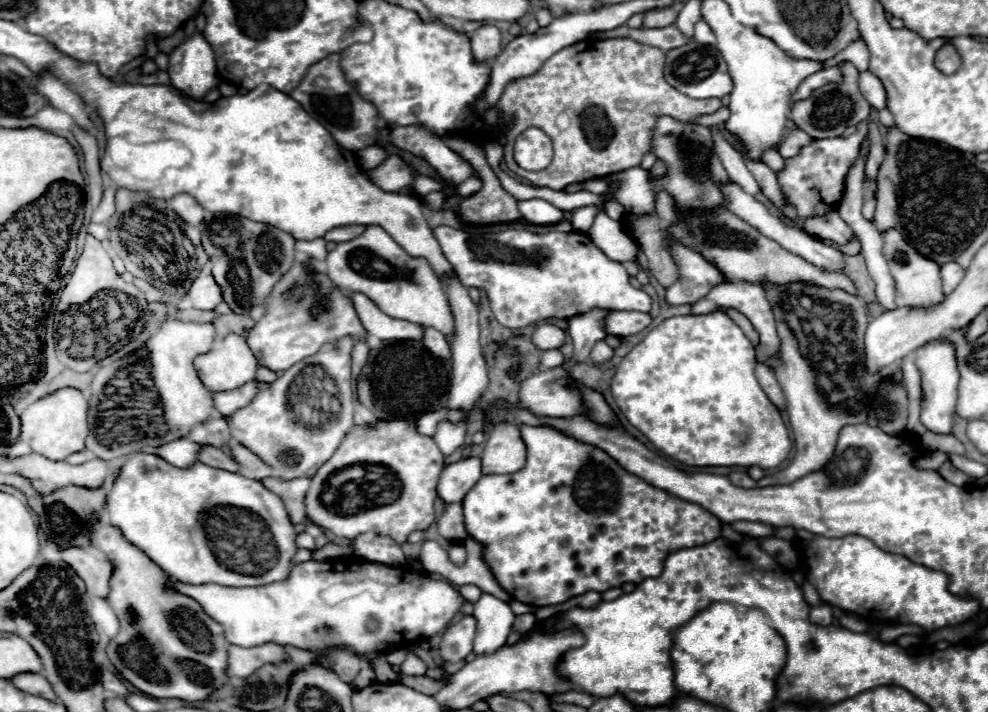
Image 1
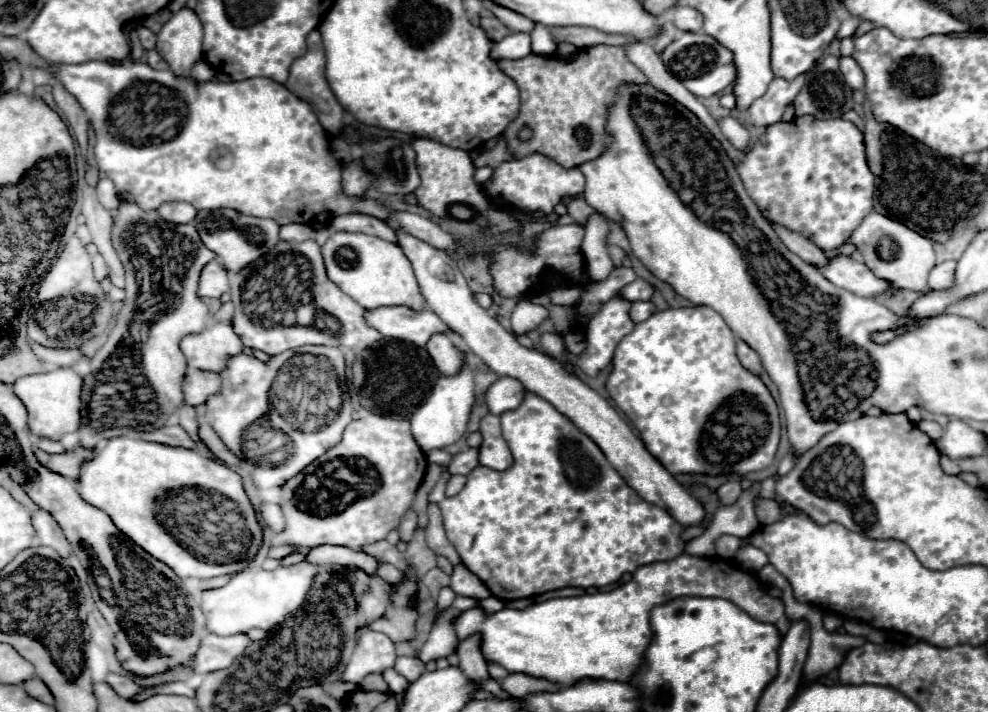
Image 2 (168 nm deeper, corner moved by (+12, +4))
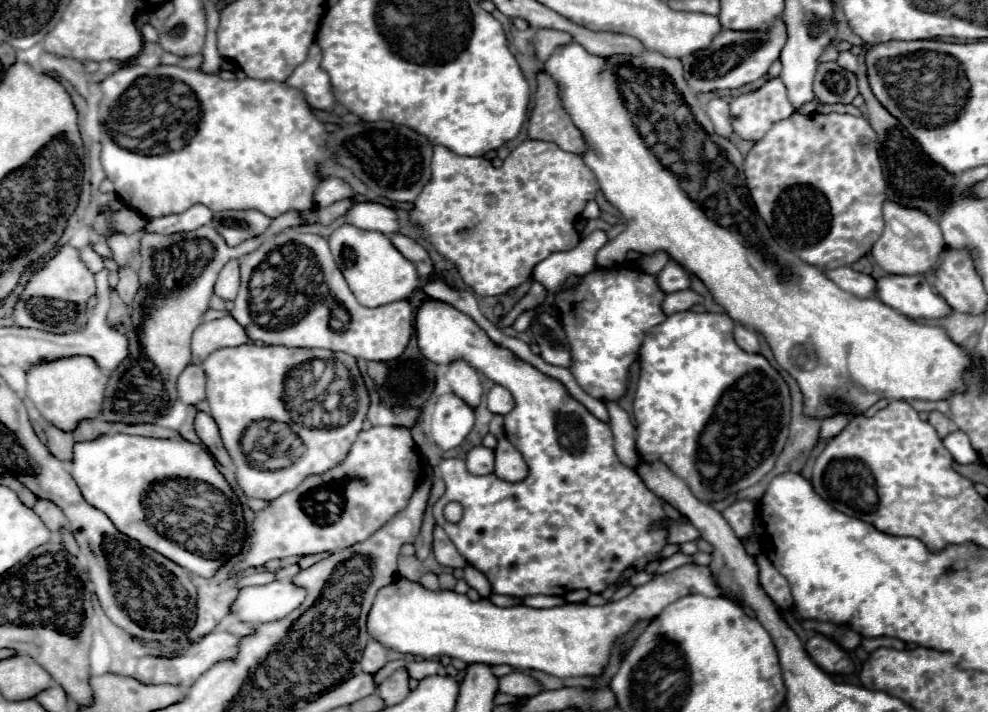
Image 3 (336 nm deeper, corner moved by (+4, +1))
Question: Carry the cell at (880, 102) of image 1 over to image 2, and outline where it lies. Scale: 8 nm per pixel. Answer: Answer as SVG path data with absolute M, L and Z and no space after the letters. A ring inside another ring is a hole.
M840 57L840 71L852 89L864 89L864 73L852 57Z

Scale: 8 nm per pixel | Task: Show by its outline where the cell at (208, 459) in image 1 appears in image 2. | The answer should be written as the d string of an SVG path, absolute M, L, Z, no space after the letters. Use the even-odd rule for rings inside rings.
M166 425L162 429L156 429L152 433L140 435L144 441L162 443L168 447L184 447L184 449L196 449L196 443L190 439L190 435L180 425Z

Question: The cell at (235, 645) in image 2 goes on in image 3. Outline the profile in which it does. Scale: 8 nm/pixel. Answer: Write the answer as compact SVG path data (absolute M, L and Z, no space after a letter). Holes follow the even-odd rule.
M212 632L208 636L204 636L202 640L194 642L192 646L188 646L182 654L172 656L172 658L158 658L158 656L144 656L138 662L138 668L134 672L134 678L144 682L144 684L176 684L176 686L192 686L198 676L202 676L212 664L216 664L218 660L230 660L236 656L236 646L238 646L238 638L234 634L228 632Z

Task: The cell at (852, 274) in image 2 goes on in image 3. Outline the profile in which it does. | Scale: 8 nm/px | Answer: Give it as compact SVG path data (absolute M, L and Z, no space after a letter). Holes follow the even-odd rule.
M884 276L878 278L876 296L896 308L906 318L942 320L950 316L952 308L938 296L922 276Z

